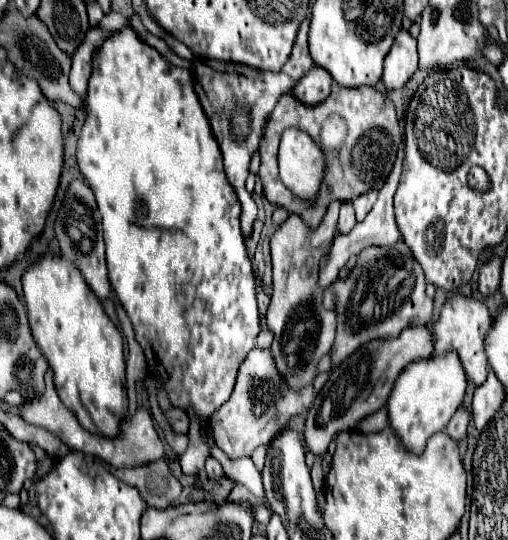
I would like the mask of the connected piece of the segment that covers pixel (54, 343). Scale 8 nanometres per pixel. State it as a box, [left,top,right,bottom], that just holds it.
[23,254,127,436]

